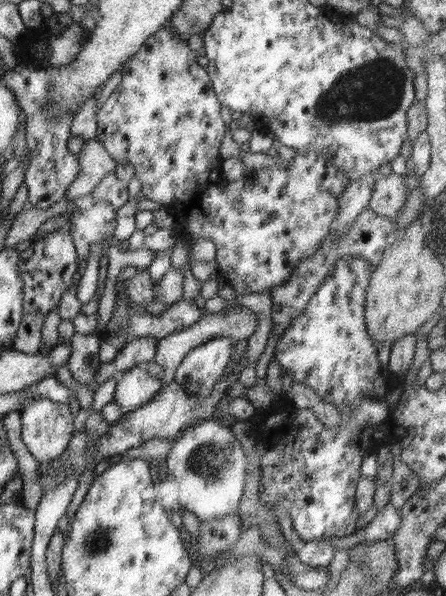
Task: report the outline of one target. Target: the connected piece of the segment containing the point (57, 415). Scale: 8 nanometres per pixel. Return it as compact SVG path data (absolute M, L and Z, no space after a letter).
M47 398L32 399L20 412L21 438L30 454L41 465L58 458L68 448L74 432L74 420L69 404L58 404Z

